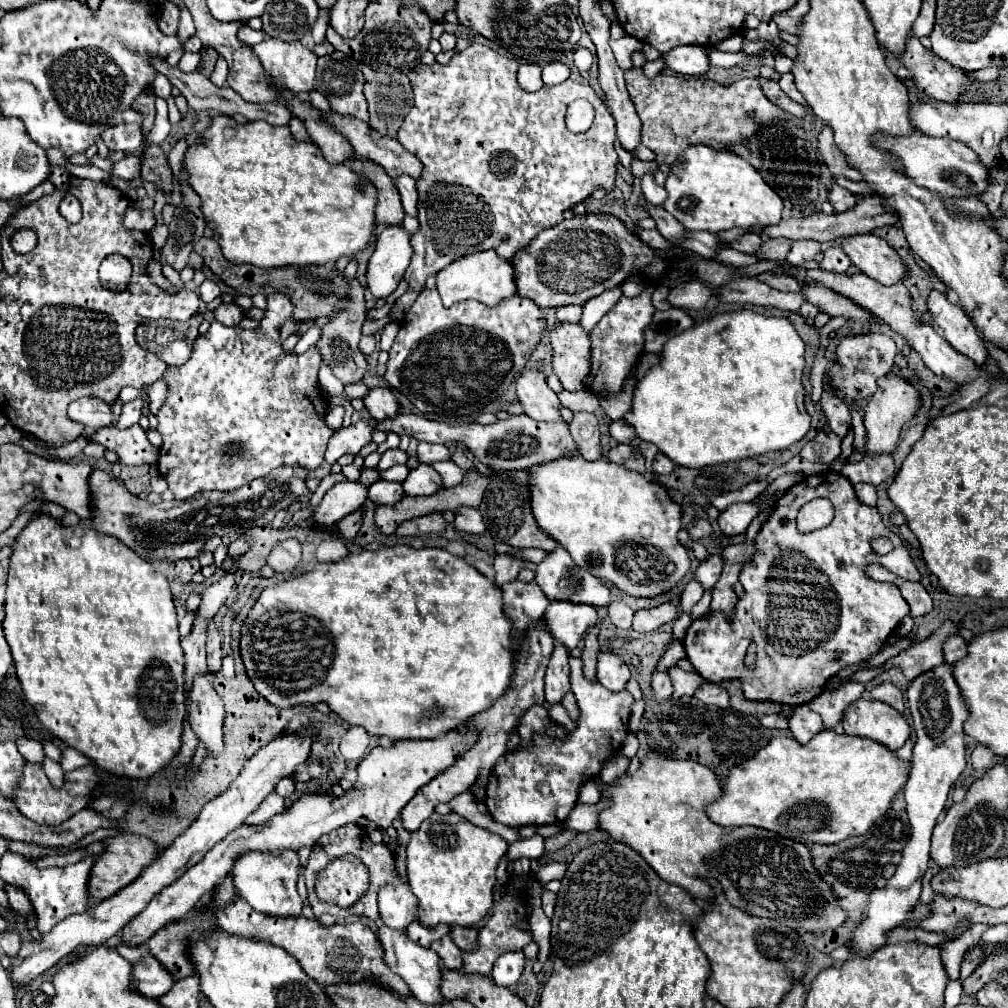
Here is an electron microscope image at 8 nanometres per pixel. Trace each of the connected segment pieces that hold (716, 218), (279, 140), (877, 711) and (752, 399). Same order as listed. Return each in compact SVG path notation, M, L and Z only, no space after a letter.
M693 146L685 152L683 162L671 166L671 174L667 176L665 190L669 194L665 202L665 210L673 214L687 230L707 230L707 232L723 232L729 228L751 228L751 226L767 226L779 224L783 212L783 200L769 184L765 184L763 176L743 158L733 152L715 152L709 146Z
M217 116L213 118L213 126L207 128L203 134L205 144L189 144L189 150L183 158L183 166L189 170L189 182L193 186L193 190L201 196L201 210L205 214L207 226L215 232L215 240L219 242L225 258L233 264L253 264L259 268L281 268L281 266L289 266L289 264L297 264L297 266L321 266L321 264L333 264L337 262L341 256L347 258L355 258L359 252L363 252L373 238L373 228L375 228L375 206L377 206L377 192L373 192L373 188L369 188L369 184L365 184L365 180L361 180L361 176L357 172L353 172L349 168L349 164L329 164L325 160L325 156L321 156L321 150L317 148L317 144L313 144L313 140L295 140L289 126L271 126L265 120L255 120L255 122L247 122L247 124L237 124L233 118L229 116Z
M855 700L847 706L843 716L843 730L851 736L865 736L897 750L911 736L907 720L885 702Z
M739 310L739 312L727 312L727 314L717 314L711 320L703 320L695 324L693 328L681 332L681 336L673 336L663 352L661 352L661 364L651 368L647 376L637 384L635 394L633 394L633 410L625 416L625 420L637 430L637 436L645 442L653 442L663 454L667 454L675 464L687 466L687 468L703 468L709 464L729 464L729 462L739 462L745 458L761 456L767 452L777 452L777 450L787 450L791 444L799 442L805 438L805 434L811 428L811 416L805 410L805 388L803 388L803 370L805 370L805 342L799 338L795 332L793 324L787 318L767 318L761 314L755 314L751 310Z

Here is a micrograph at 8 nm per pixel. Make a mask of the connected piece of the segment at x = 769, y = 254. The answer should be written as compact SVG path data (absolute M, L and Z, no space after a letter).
M773 238L773 240L763 242L755 254L763 260L785 260L791 244L793 244L793 240L789 240L789 238Z

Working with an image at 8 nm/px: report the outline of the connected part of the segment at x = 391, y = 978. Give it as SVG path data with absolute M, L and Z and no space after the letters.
M235 898L225 908L217 910L217 924L221 930L251 938L251 940L267 940L283 950L287 950L291 956L299 960L303 970L317 980L321 986L333 986L333 984L357 984L363 980L375 980L381 986L389 986L399 996L411 996L407 984L401 980L401 976L393 974L389 966L385 966L385 958L381 952L381 942L377 940L375 932L361 924L361 922L349 922L349 924L331 924L323 926L315 918L307 920L305 916L293 916L293 918L275 918L261 912L255 912L249 908L249 904L241 898Z

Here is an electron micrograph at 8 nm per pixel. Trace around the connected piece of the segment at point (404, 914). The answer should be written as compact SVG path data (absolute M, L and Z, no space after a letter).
M397 878L393 884L379 890L379 912L385 926L407 932L407 926L417 920L417 898L409 886Z

